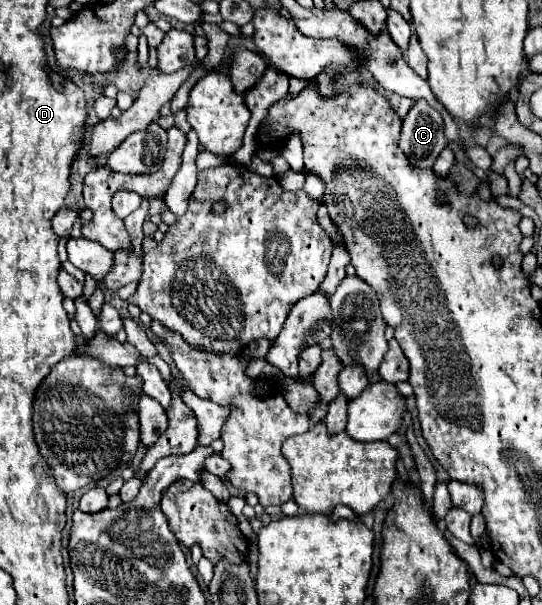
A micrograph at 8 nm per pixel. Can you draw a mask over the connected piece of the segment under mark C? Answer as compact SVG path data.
M416 101L404 117L400 133L400 149L418 169L432 169L440 151L448 145L444 137L444 121L426 101Z

